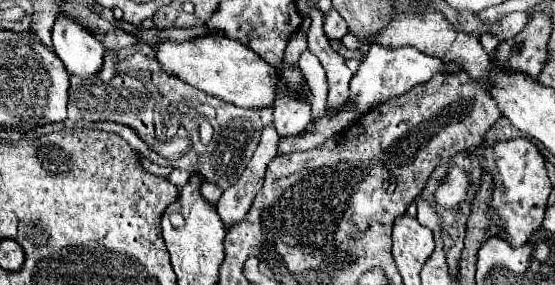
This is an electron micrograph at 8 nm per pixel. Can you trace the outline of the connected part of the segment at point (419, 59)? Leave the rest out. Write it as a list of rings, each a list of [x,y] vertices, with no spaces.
[[[372,45],[368,55],[364,57],[360,71],[352,77],[350,83],[350,97],[348,101],[340,107],[340,111],[348,105],[354,107],[356,117],[364,117],[370,109],[386,103],[392,97],[400,97],[408,93],[414,85],[430,81],[436,73],[444,71],[444,61],[436,55],[428,55],[416,47],[398,47],[398,49],[388,49],[382,45]]]

